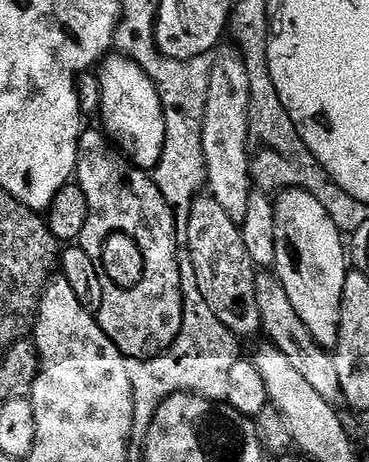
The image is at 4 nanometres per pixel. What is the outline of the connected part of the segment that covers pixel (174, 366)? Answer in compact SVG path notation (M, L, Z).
M191 286L184 291L184 320L178 337L167 351L151 359L133 362L128 369L132 386L132 422L137 428L147 428L160 404L172 395L191 393L203 395L206 399L220 401L225 398L224 390L230 373L230 365L238 358L237 336L233 335L214 312L205 305L202 289Z

